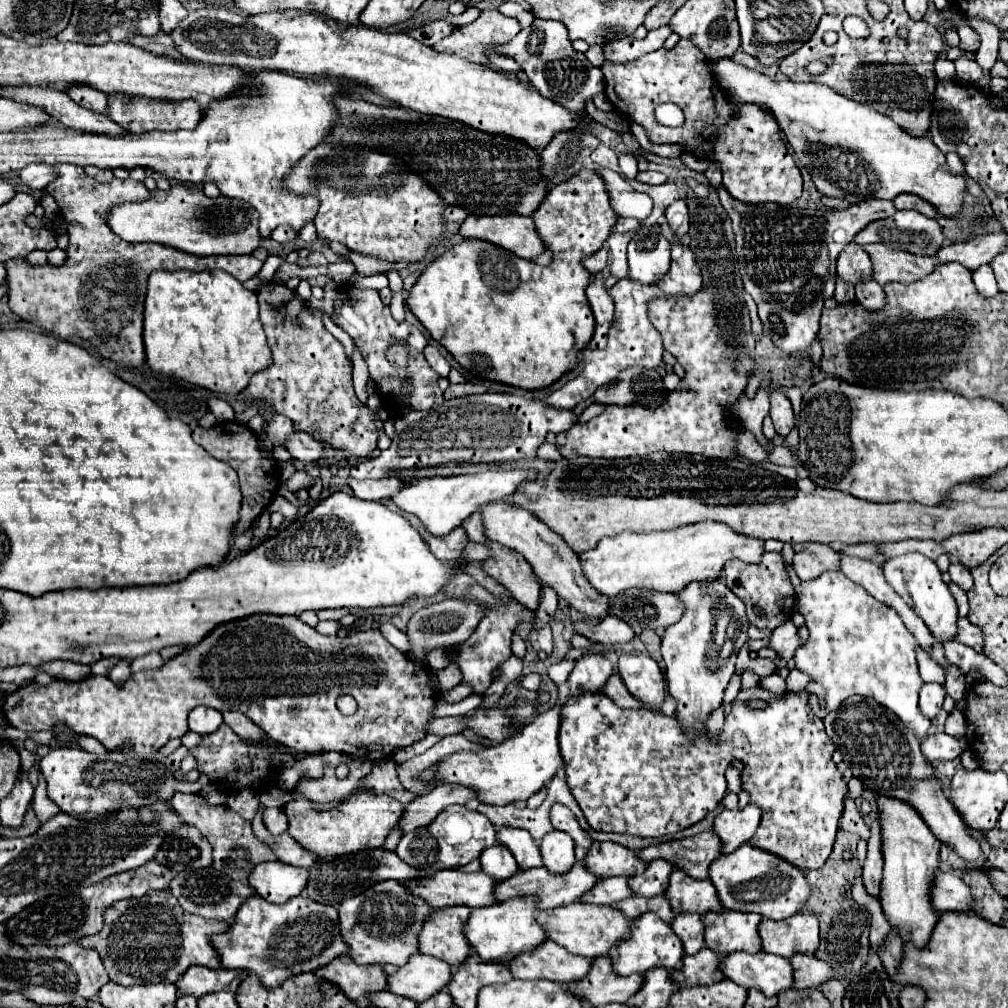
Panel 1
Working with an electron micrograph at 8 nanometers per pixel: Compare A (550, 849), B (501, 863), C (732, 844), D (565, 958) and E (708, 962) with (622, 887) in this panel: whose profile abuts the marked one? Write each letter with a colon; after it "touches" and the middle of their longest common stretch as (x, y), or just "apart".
A: apart
B: apart
C: apart
D: apart
E: apart

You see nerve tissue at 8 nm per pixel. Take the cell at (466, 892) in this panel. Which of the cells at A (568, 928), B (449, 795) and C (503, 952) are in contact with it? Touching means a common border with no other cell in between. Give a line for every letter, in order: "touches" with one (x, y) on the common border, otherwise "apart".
A: apart
B: apart
C: touches (482, 906)

